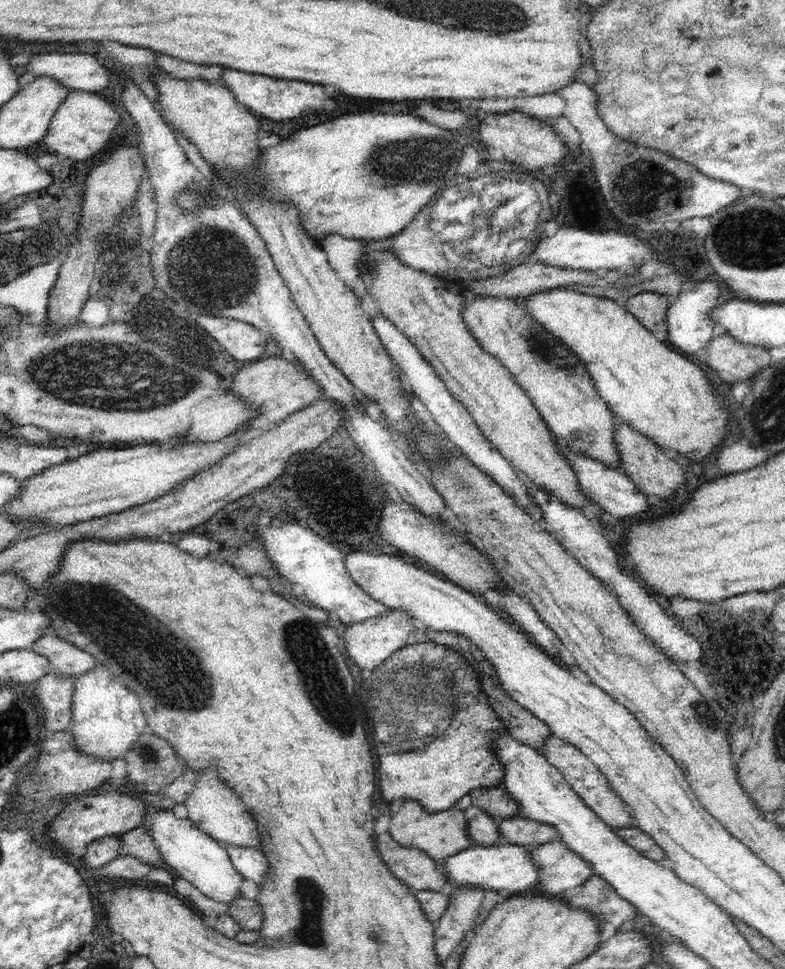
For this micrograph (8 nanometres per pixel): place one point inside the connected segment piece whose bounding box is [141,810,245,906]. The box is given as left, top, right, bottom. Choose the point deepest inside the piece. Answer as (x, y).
(197, 857)

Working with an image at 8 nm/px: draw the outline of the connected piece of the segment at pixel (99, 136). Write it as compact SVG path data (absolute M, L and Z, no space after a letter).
M70 91L66 100L60 104L51 118L43 138L44 146L48 148L49 153L61 155L63 158L90 160L112 146L112 136L116 136L114 132L118 122L120 122L120 116L112 110L112 106L106 100L98 96L98 93Z

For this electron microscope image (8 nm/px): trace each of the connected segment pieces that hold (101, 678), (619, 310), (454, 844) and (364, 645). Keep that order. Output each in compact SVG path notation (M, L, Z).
M102 666L77 677L73 698L69 729L79 750L87 752L88 756L99 757L99 760L122 760L140 734L146 732L147 722L136 692L126 688L118 676L112 676Z
M556 288L548 289L546 291L538 292L532 296L527 297L526 302L527 313L540 325L542 328L555 336L556 340L559 340L566 348L570 349L570 352L575 352L575 355L586 365L587 371L591 373L592 380L595 383L595 389L602 396L603 401L609 406L613 414L625 423L628 423L634 430L640 432L641 435L648 437L654 441L658 446L666 446L683 456L688 456L692 460L700 460L700 462L706 462L706 458L712 454L712 450L716 452L718 446L722 446L722 440L730 434L730 430L726 428L728 424L728 404L722 400L718 400L718 392L710 392L712 390L712 384L706 376L706 372L696 366L694 362L690 362L682 352L676 352L674 348L660 342L657 338L654 338L654 334L649 330L646 330L642 326L636 317L624 310L624 307L619 306L616 301L610 300L605 297L588 296L588 294L580 294L580 292L573 292L572 289Z
M408 800L400 806L400 810L392 817L388 834L404 848L419 848L426 852L432 860L442 862L446 857L470 848L471 840L467 835L467 824L464 811L450 807L442 812L428 812L418 800Z
M387 608L384 613L368 620L357 621L356 624L344 628L344 646L348 654L348 662L356 668L374 671L379 668L392 653L410 644L417 628L417 623L410 612L400 608Z

